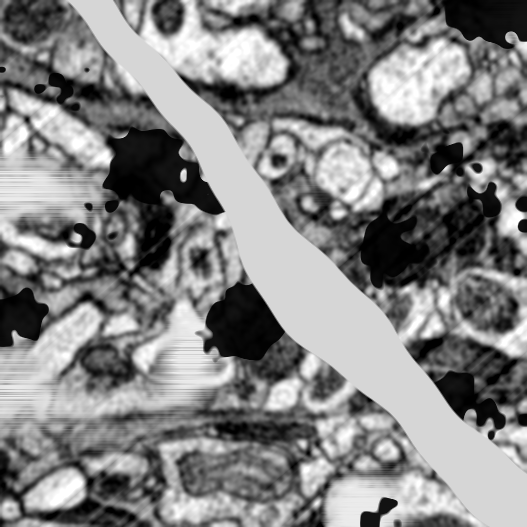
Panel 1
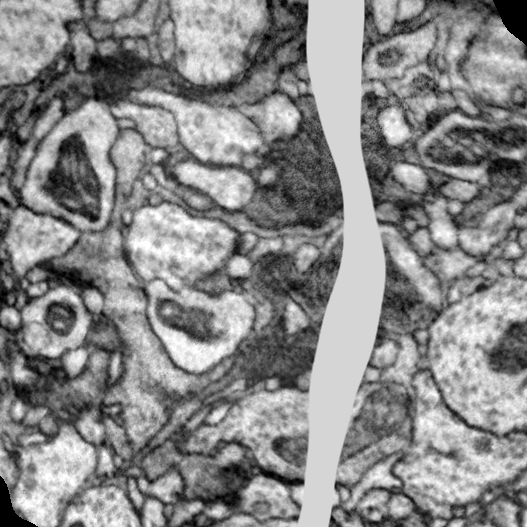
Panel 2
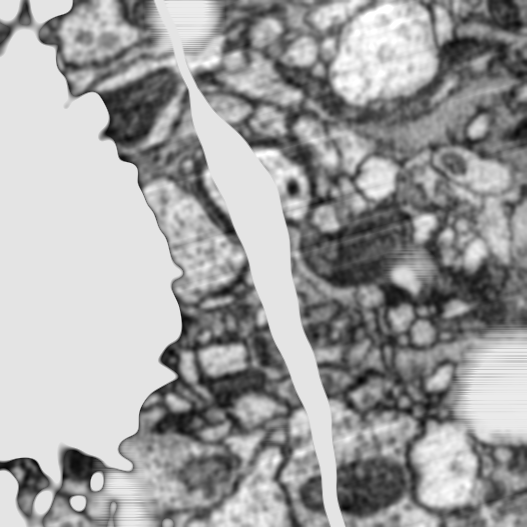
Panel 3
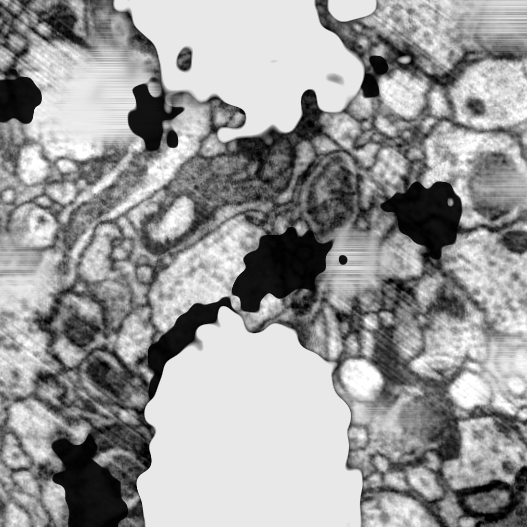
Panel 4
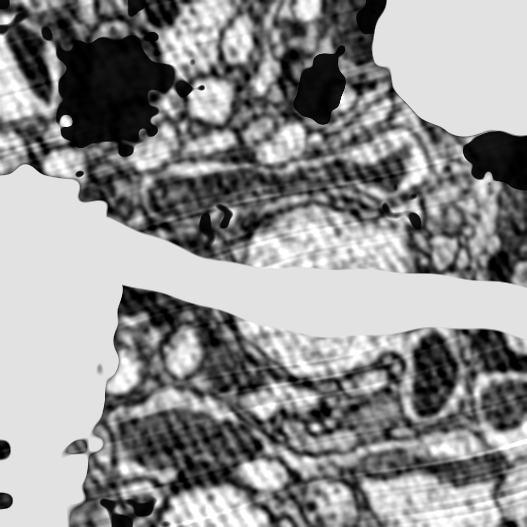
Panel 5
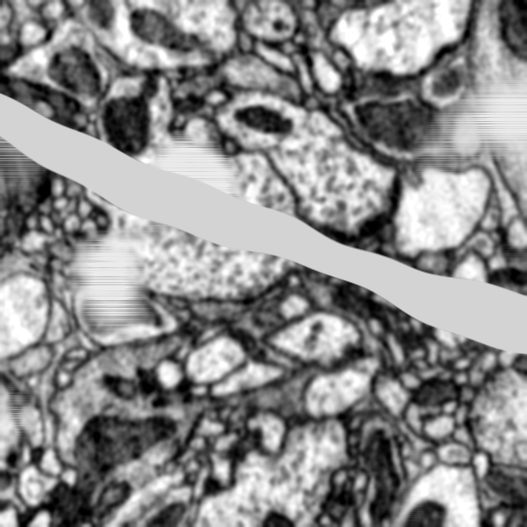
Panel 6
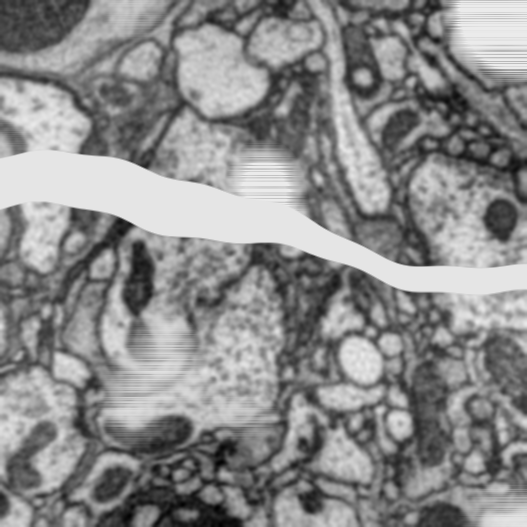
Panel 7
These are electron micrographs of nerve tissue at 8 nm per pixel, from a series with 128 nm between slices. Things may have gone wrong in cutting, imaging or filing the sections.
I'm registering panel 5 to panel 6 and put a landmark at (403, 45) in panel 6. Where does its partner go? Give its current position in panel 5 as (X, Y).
(201, 517)

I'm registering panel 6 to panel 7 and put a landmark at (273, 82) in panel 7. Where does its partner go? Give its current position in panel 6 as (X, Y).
(424, 264)

